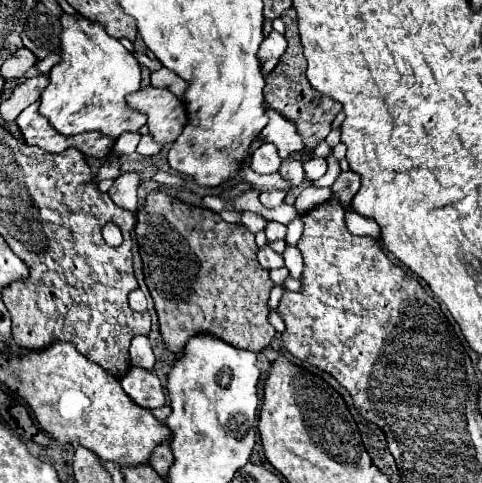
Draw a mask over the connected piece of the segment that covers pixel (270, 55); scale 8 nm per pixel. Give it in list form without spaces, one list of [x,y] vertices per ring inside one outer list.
[[[273,31],[269,37],[265,37],[265,41],[261,43],[261,49],[257,51],[257,59],[261,63],[261,69],[263,69],[263,75],[269,75],[273,71],[273,67],[277,65],[279,57],[283,55],[287,47],[287,41],[281,33]]]

